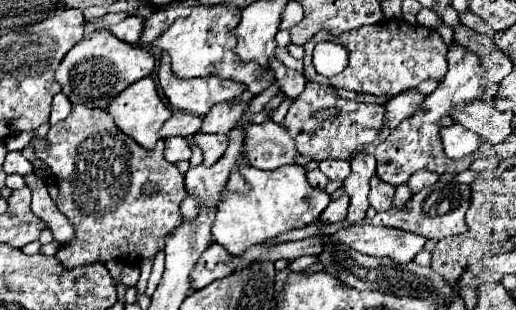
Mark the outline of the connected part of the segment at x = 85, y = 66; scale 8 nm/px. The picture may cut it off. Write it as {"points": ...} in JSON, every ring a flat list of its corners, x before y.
{"points":[[108,29,96,31,94,35,78,41,62,59,54,79,62,85,62,93,70,103,80,103,86,107,108,109,110,101,122,93,128,85,138,79,144,79,154,69,154,57,138,45,130,45,114,37]]}

